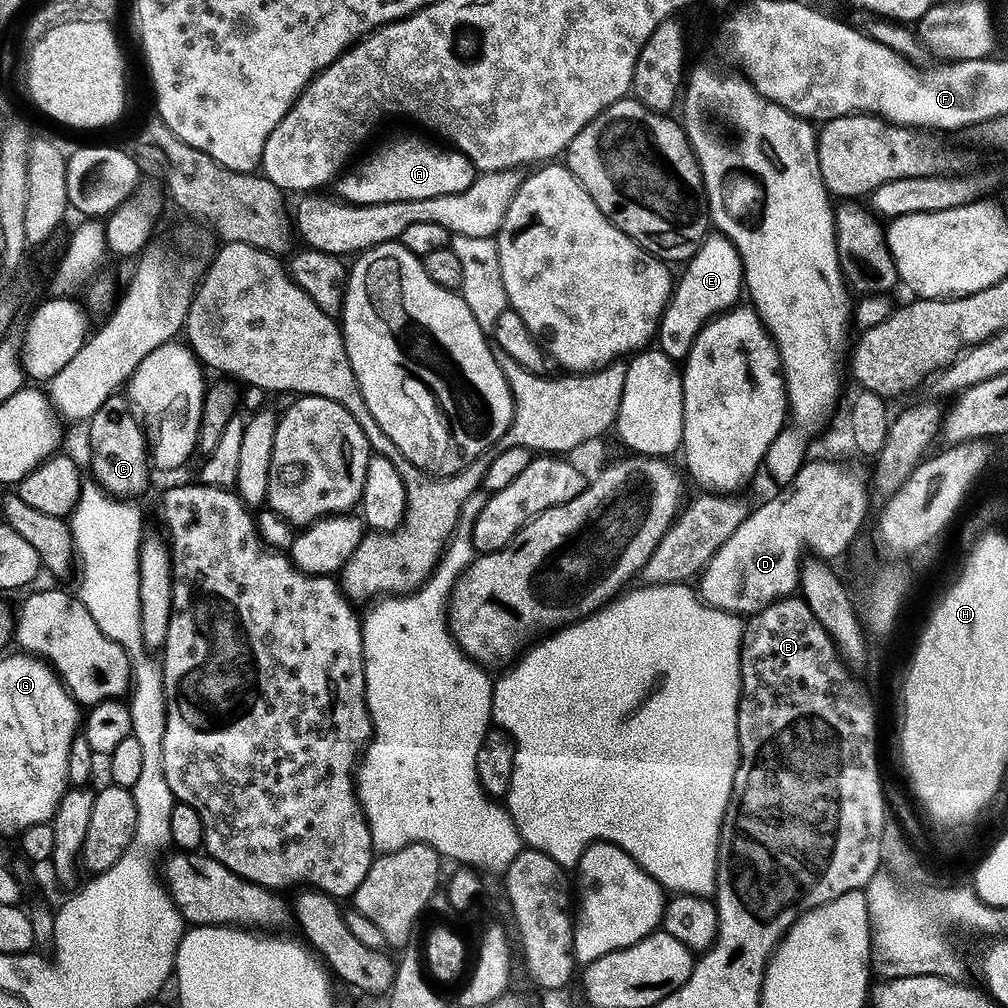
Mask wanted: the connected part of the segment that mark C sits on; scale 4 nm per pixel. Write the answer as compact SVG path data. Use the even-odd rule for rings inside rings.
M123 395L106 398L98 410L86 421L88 428L88 464L92 467L91 479L100 488L116 499L136 500L148 488L148 470L150 471L148 443L144 437L139 419L134 415L133 407Z

